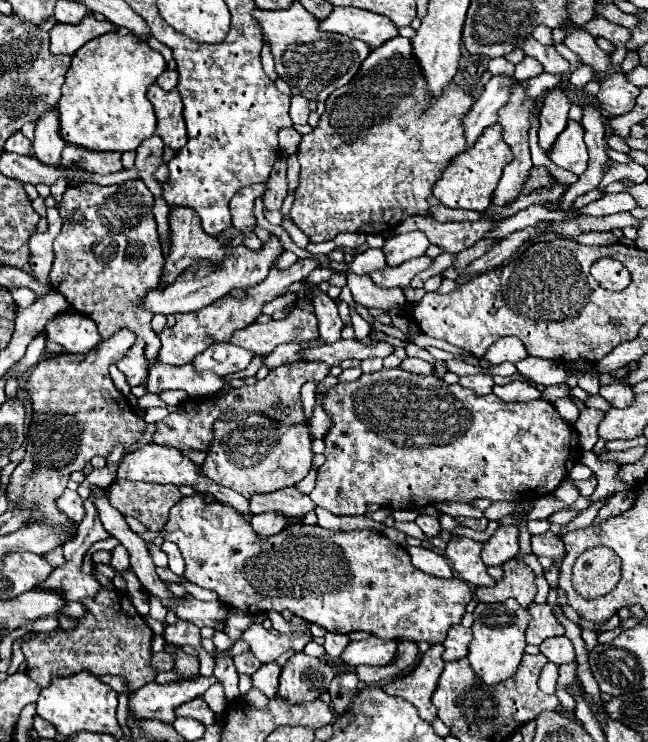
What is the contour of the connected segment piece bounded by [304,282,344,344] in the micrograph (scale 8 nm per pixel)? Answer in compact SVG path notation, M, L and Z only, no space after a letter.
M304 282L306 290L310 292L310 300L312 300L312 306L314 306L314 314L318 318L318 326L320 326L320 338L326 342L326 344L332 344L336 340L340 340L340 330L344 326L344 322L340 320L338 316L338 306L336 302L324 294L316 284L308 284Z

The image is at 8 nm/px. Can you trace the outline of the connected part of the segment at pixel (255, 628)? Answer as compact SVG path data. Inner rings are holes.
M252 624L248 630L242 632L242 640L250 646L250 652L262 664L266 664L266 662L274 662L280 654L284 654L290 648L294 648L296 652L300 652L306 646L308 636L272 634L266 628L262 628L260 624Z

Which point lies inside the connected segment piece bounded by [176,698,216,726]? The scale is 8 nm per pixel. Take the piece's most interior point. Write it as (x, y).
(198, 709)

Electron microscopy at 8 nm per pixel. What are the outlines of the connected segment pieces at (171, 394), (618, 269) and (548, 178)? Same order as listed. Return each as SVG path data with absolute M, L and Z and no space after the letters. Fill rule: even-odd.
M164 390L159 397L170 406L178 406L179 402L184 402L189 397L184 390Z
M600 258L592 264L592 276L604 290L624 290L630 284L630 272L614 258Z
M538 166L538 168L532 168L532 174L530 174L530 180L528 180L528 186L526 190L522 190L522 194L530 194L534 192L536 188L542 188L542 186L548 186L552 184L552 174L544 168L544 166Z

